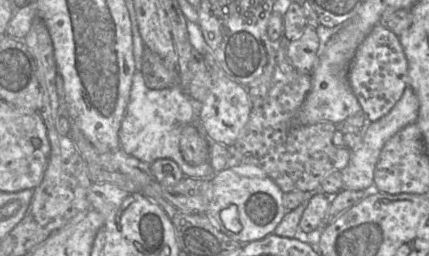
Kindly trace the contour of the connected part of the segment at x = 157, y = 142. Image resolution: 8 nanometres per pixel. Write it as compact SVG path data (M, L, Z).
M136 71L131 85L129 102L119 129L120 149L125 153L151 164L157 159L173 160L188 178L210 178L214 173L209 161L191 165L184 160L179 139L184 125L191 124L201 128L198 119L194 120L194 108L190 100L178 86L154 90L145 85L140 71Z

